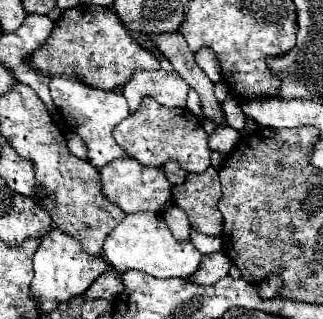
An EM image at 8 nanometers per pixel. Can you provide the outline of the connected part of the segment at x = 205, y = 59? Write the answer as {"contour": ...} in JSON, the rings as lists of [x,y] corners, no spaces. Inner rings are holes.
{"contour":[[[203,47],[199,53],[195,53],[195,61],[197,61],[197,65],[207,73],[207,77],[209,77],[213,83],[223,81],[221,67],[219,67],[219,63],[217,63],[215,55],[211,55],[211,49]]]}

